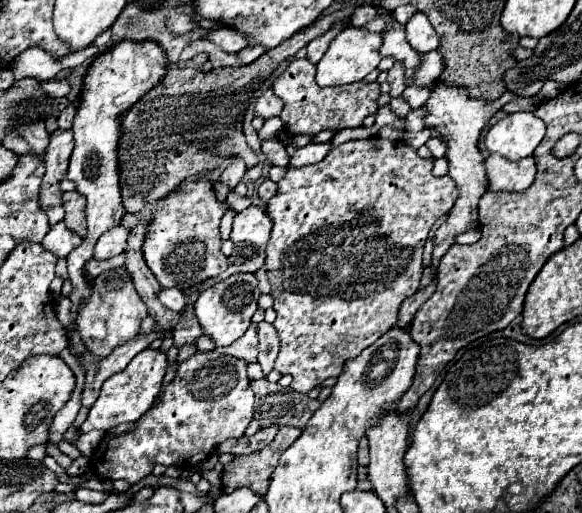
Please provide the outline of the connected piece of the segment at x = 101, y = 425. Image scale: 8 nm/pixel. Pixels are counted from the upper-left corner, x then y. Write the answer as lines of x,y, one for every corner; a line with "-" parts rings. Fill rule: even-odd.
146,348
140,354
136,354
132,358
132,362
120,374
114,374
112,378
108,378
104,382
98,400
90,408
86,422
80,426
82,432
90,432
90,430
104,430
106,432
118,424
136,422
152,406
156,394
160,392
160,384
166,374
166,368
168,368
166,354
162,354
158,350

